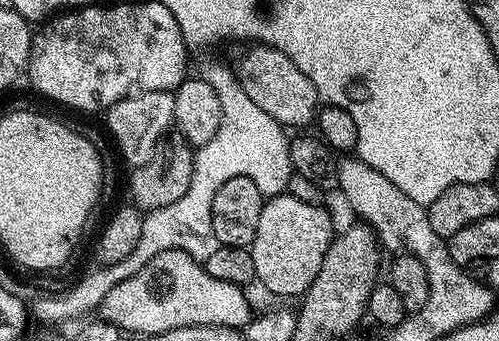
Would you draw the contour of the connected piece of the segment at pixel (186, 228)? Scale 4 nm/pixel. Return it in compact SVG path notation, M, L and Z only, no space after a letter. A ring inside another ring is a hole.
M240 84L235 88L232 96L217 95L221 113L219 132L215 132L215 136L207 144L196 147L191 184L187 184L187 192L183 192L183 196L179 196L179 200L175 200L175 204L167 204L167 208L150 210L144 215L143 236L139 236L139 244L135 244L135 252L131 252L131 256L119 260L119 264L98 265L97 270L87 271L74 286L69 286L66 290L59 291L58 294L42 293L31 302L32 317L34 314L41 322L69 322L72 318L81 317L84 319L89 316L84 316L84 314L89 314L92 310L94 313L100 307L103 296L107 296L107 292L111 292L111 288L115 288L115 284L135 276L135 272L139 272L139 268L143 268L143 264L147 264L147 260L159 256L159 252L182 250L197 262L205 263L207 256L211 256L211 252L215 252L218 247L215 232L211 230L211 200L215 200L217 189L223 184L227 184L227 180L231 180L235 176L247 176L247 180L251 180L259 188L259 192L266 196L276 196L288 191L289 178L294 172L293 166L289 162L290 139L285 138L286 131L281 123L276 122L271 116L267 116L267 112L263 112L263 108L259 108L259 104L255 104L255 100L251 100L251 96L247 96L247 92L243 92ZM237 102L249 102L249 110L245 110L245 106L237 106ZM233 122L245 122L245 154L241 154L241 146L237 146L237 138L241 138L241 126L233 126Z

